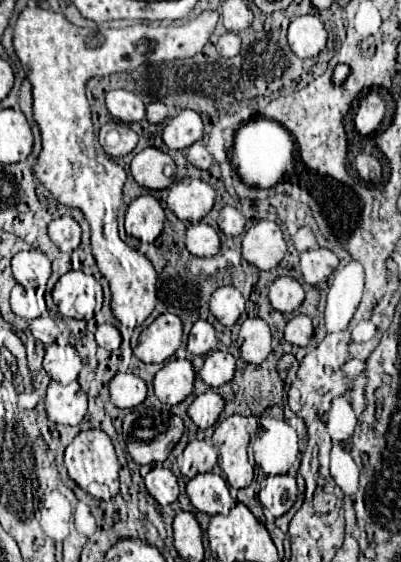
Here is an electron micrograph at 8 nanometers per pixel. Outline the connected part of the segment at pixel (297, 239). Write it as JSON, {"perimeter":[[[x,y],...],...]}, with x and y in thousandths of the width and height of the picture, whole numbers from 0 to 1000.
{"perimeter":[[[766,402],[746,406],[741,416],[731,420],[731,438],[736,438],[746,448],[766,448],[766,445],[786,441],[786,438],[791,438],[791,427],[786,427],[776,406],[766,406]]]}

